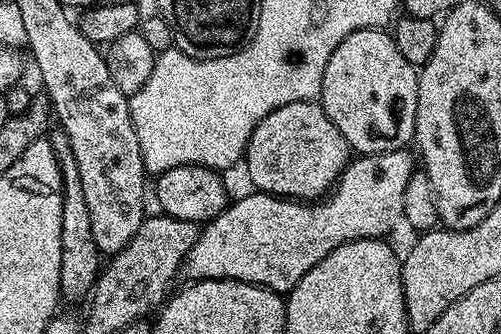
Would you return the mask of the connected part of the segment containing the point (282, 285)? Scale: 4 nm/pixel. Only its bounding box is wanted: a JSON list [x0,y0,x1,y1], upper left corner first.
[181,148,416,294]

